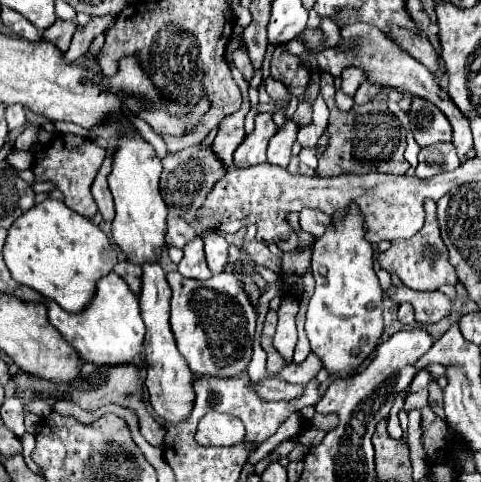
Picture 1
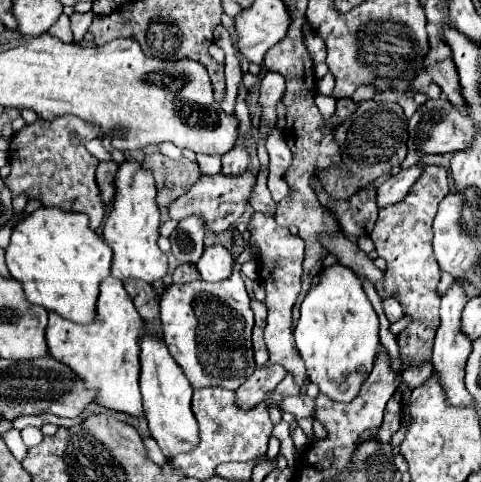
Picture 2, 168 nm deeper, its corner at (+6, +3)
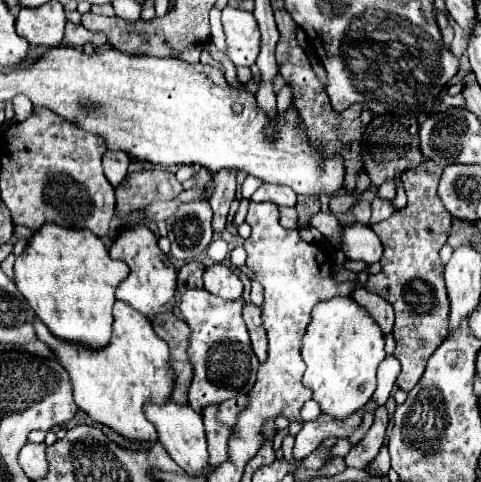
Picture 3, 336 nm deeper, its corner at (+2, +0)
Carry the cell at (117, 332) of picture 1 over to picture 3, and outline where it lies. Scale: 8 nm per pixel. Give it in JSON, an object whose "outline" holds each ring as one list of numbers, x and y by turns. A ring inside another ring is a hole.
{"outline":[[116,302,112,342,98,352,90,352,80,346,68,346,68,342,52,338,52,334,48,334,48,328,40,320,34,322,34,330,40,340,48,342,56,350,60,364,72,378,74,402,92,418,92,422,104,424,134,442,158,440,154,424,150,424,144,416,144,404,152,402,162,406,164,402,168,402,174,390,176,374,170,366,168,344,156,336,152,324,142,318,140,312,132,310,128,304]]}

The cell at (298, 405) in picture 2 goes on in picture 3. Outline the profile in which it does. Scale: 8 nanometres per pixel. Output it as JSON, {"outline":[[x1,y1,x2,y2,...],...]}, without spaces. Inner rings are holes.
{"outline":[[320,414,318,420,314,422,304,422,302,430,296,434,296,444,294,444,294,460,302,462,312,450,320,446,322,440,326,438,348,438,358,426,362,424,362,416,354,414,352,418,346,418,344,422,336,422,336,418,328,418,326,414]]}

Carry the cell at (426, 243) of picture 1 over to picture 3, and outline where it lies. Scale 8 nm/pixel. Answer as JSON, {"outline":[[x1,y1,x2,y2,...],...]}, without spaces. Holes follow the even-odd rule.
{"outline":[[432,160,406,170,402,174,402,184,408,196,406,208,372,226,384,246,384,256,380,258,382,270,368,278,366,290,382,296,394,308,394,356,402,364,402,372,398,374,396,384,404,392,410,392,418,384,424,374,426,360,434,354,434,350,444,342,448,334,450,302,444,284,444,264,440,262,438,252,450,234,452,216,448,210,444,210,440,198,436,198,440,174,442,166,436,166]]}

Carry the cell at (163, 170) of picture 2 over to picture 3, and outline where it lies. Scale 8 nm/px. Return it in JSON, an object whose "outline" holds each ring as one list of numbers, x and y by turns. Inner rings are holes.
{"outline":[[166,170,130,172,116,186,116,216,126,218,152,200,174,200,182,184]]}

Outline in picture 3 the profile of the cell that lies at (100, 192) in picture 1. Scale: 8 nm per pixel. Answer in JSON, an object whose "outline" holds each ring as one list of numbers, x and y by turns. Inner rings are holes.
{"outline":[[106,150,106,154,102,156,104,174,106,174,108,182,112,182,112,186,118,186,120,180,126,178,128,164,130,164,130,158,122,150,116,150,116,152,114,150]]}

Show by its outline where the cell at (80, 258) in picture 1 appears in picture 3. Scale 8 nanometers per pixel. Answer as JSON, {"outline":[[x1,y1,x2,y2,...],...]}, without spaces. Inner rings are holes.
{"outline":[[44,226,44,230,34,232,26,250,16,258,14,274,20,294,52,336,88,350,108,346,114,322,114,290,128,276,128,266,112,260,98,236,88,230]]}

